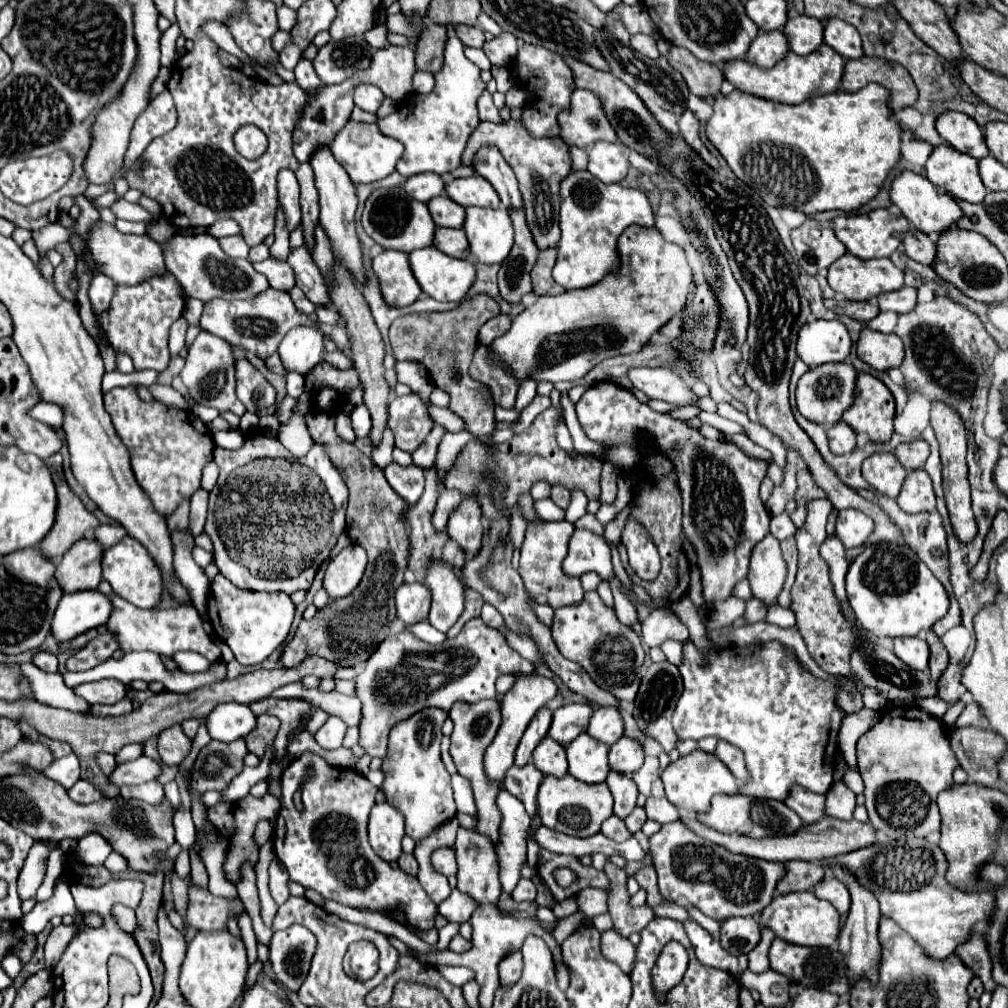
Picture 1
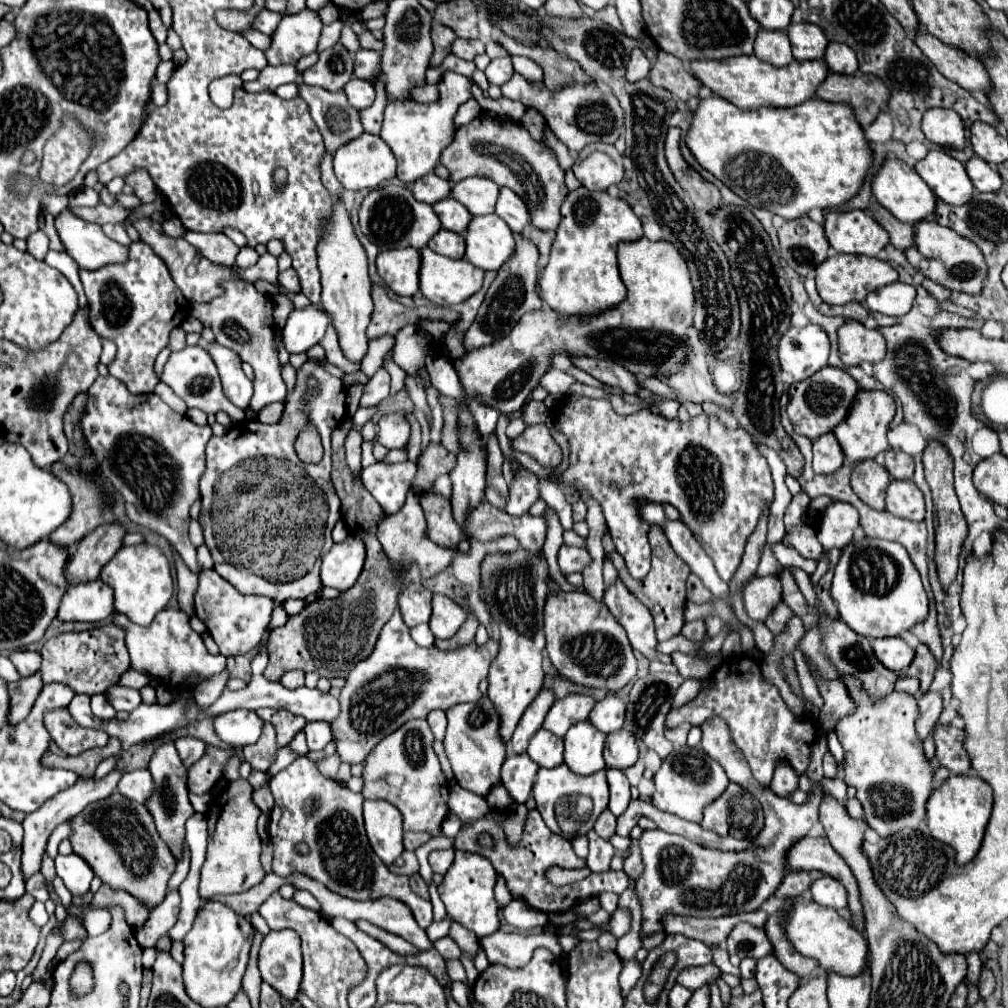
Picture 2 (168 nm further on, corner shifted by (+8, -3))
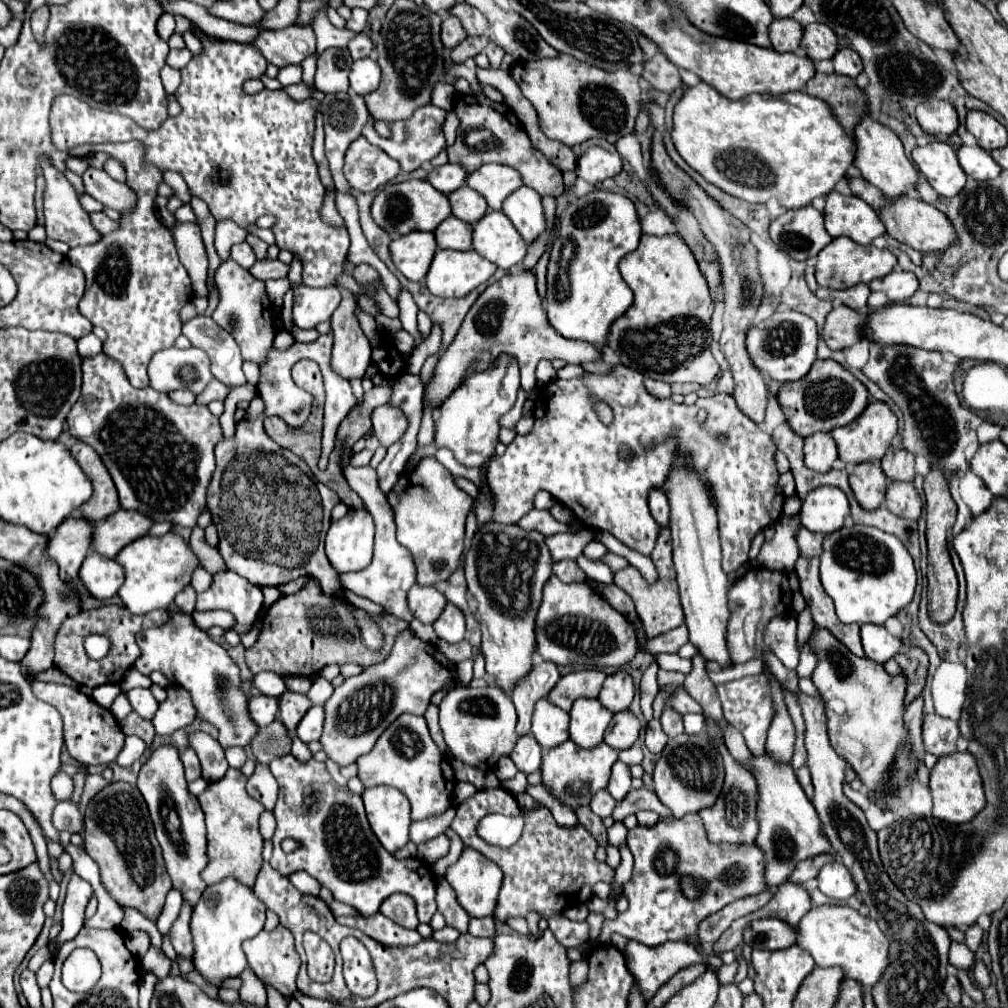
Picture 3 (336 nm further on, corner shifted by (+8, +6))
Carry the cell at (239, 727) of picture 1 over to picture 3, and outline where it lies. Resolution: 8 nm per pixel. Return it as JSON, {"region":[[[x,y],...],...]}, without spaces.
{"region":[[[267,695],[249,699],[249,713],[251,713],[251,719],[255,721],[255,725],[265,727],[277,717],[277,699],[267,697]]]}

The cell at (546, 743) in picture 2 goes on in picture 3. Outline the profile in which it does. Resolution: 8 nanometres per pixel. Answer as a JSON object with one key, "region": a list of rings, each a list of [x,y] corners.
{"region":[[[541,699],[535,705],[531,733],[543,749],[561,745],[569,739],[569,713],[557,709],[547,699]]]}

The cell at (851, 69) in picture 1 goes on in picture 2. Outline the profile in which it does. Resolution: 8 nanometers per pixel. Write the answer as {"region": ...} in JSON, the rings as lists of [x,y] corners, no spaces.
{"region":[[[829,74],[825,82],[815,92],[817,98],[827,102],[849,104],[861,128],[867,128],[881,106],[887,104],[887,86],[879,78],[869,78],[869,74],[855,74],[847,78],[845,74]]]}

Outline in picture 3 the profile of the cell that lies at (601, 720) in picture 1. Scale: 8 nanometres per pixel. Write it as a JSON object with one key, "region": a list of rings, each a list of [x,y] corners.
{"region":[[[617,671],[605,679],[603,689],[601,689],[597,699],[607,709],[611,709],[611,713],[619,713],[619,711],[629,709],[633,695],[635,695],[633,677],[627,671]]]}

